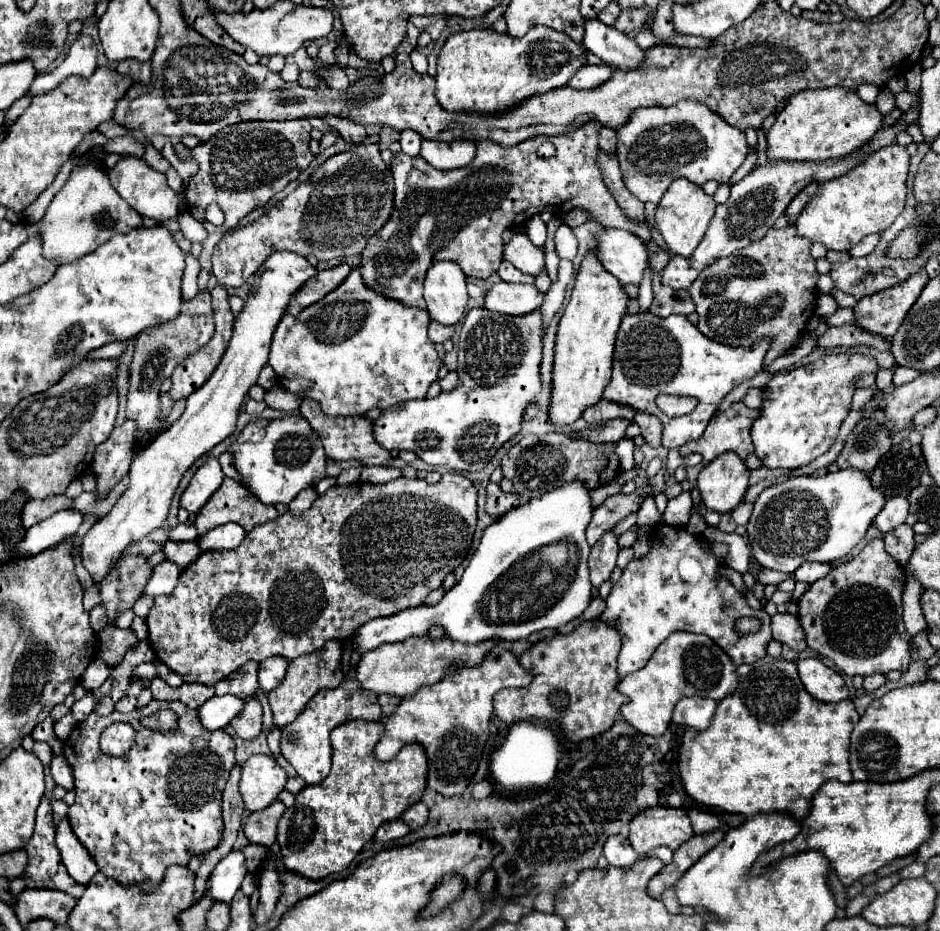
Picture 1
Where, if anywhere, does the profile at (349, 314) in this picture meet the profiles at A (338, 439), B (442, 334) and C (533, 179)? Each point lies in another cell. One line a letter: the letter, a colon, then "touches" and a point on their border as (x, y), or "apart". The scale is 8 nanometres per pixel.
A: touches (327, 414)
B: touches (428, 335)
C: touches (384, 295)

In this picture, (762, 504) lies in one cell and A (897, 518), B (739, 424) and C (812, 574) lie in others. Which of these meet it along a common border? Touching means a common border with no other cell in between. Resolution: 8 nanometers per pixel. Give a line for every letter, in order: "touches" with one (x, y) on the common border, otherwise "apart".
A: touches (879, 512)
B: apart
C: touches (812, 561)

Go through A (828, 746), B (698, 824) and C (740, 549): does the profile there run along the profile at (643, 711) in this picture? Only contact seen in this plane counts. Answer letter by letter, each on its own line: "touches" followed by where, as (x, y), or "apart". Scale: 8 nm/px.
A: touches (731, 692)
B: apart
C: apart

